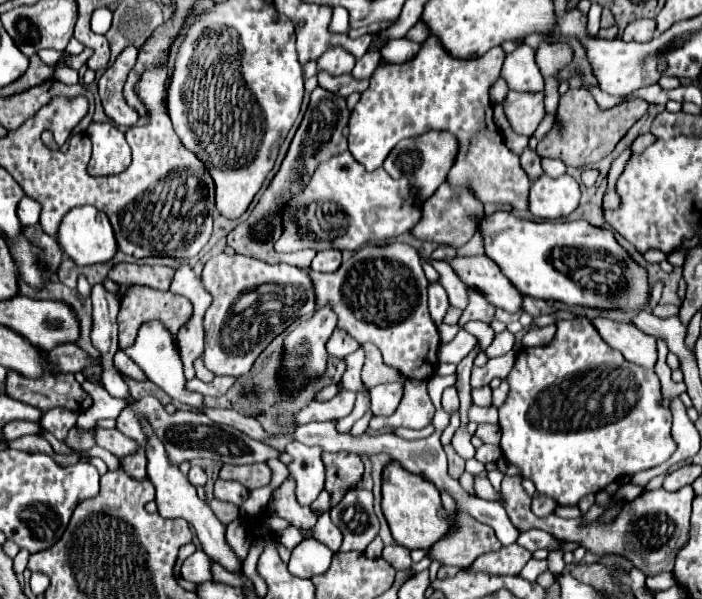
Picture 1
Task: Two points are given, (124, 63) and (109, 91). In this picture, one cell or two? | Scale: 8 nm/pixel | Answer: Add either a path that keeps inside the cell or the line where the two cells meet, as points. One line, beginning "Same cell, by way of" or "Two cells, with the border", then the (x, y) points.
Same cell, by way of (115, 77)

